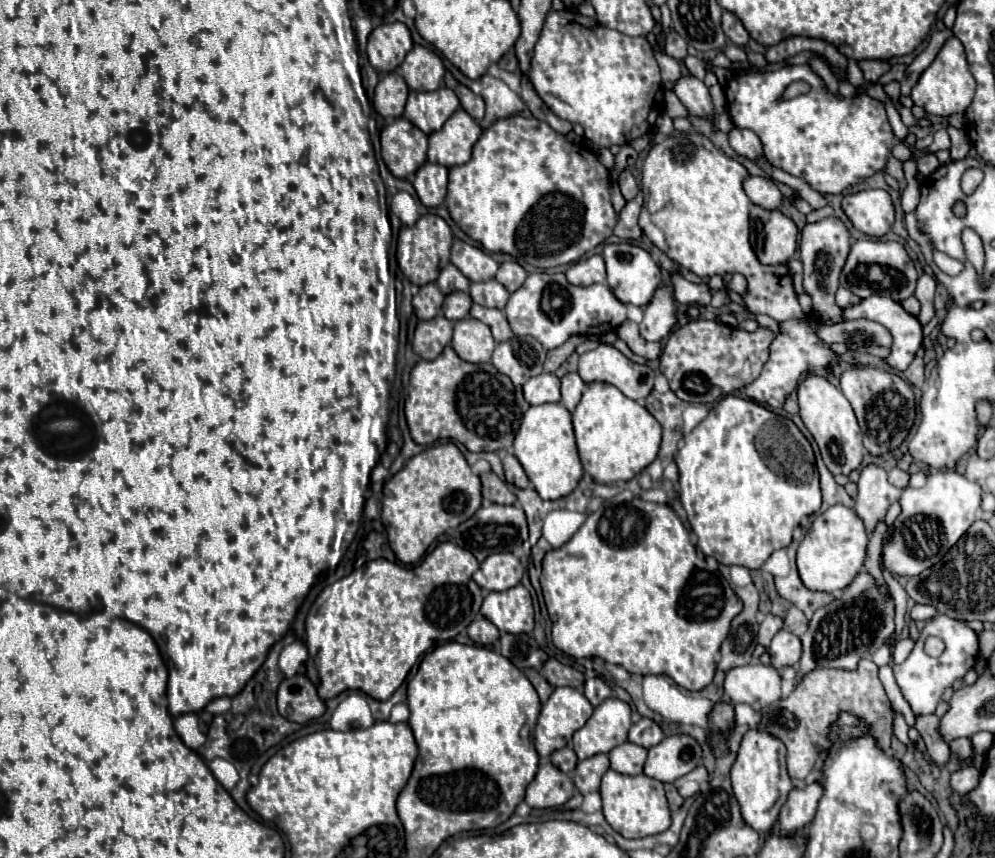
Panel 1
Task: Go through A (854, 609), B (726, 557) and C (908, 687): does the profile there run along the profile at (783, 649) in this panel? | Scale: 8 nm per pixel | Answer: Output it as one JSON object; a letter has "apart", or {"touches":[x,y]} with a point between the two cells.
{"A":{"touches":[801,651]},"B":"apart","C":"apart"}

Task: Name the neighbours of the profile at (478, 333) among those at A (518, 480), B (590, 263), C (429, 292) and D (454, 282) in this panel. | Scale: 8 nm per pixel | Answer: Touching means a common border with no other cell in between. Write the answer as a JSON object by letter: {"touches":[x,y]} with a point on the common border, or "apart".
{"A":"apart","B":"apart","C":"apart","D":"apart"}

